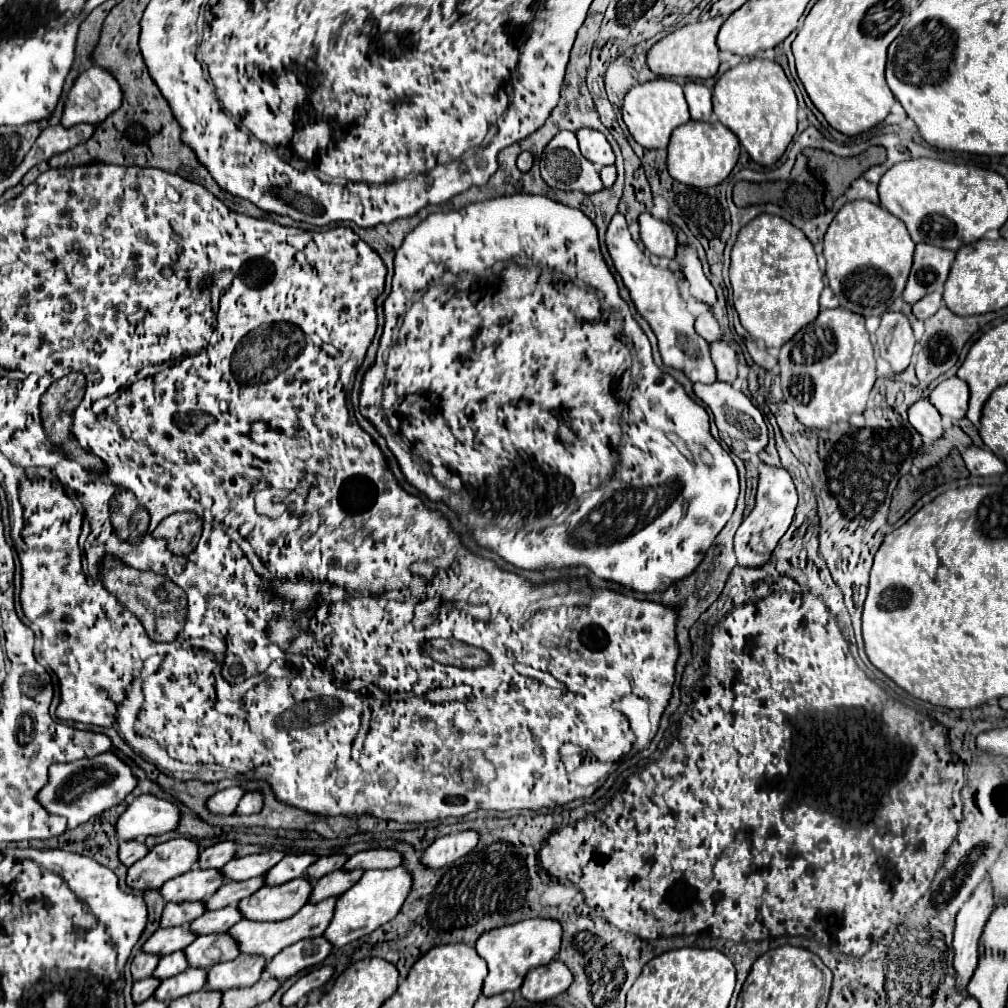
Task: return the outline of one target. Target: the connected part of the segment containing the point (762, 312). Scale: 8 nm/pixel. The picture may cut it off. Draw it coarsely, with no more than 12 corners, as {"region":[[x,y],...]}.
{"region":[[762,213],[730,283],[752,339],[780,349],[818,317],[824,273],[802,229]]}

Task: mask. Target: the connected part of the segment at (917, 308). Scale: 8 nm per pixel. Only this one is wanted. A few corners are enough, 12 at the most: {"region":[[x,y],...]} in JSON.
{"region":[[942,293],[914,303],[916,319],[928,319],[940,309]]}

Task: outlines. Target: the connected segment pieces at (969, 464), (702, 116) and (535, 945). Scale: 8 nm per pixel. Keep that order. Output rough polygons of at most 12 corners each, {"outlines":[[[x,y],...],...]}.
{"outlines":[[[970,445],[964,463],[970,475],[1006,473],[1006,465],[988,449]],[[696,81],[684,85],[692,119],[712,117],[712,91]],[[526,919],[480,935],[482,993],[518,991],[558,955],[562,925]]]}

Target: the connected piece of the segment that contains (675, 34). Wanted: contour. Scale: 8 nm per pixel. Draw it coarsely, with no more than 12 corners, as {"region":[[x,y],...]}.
{"region":[[722,17],[684,25],[648,51],[660,77],[714,77]]}

